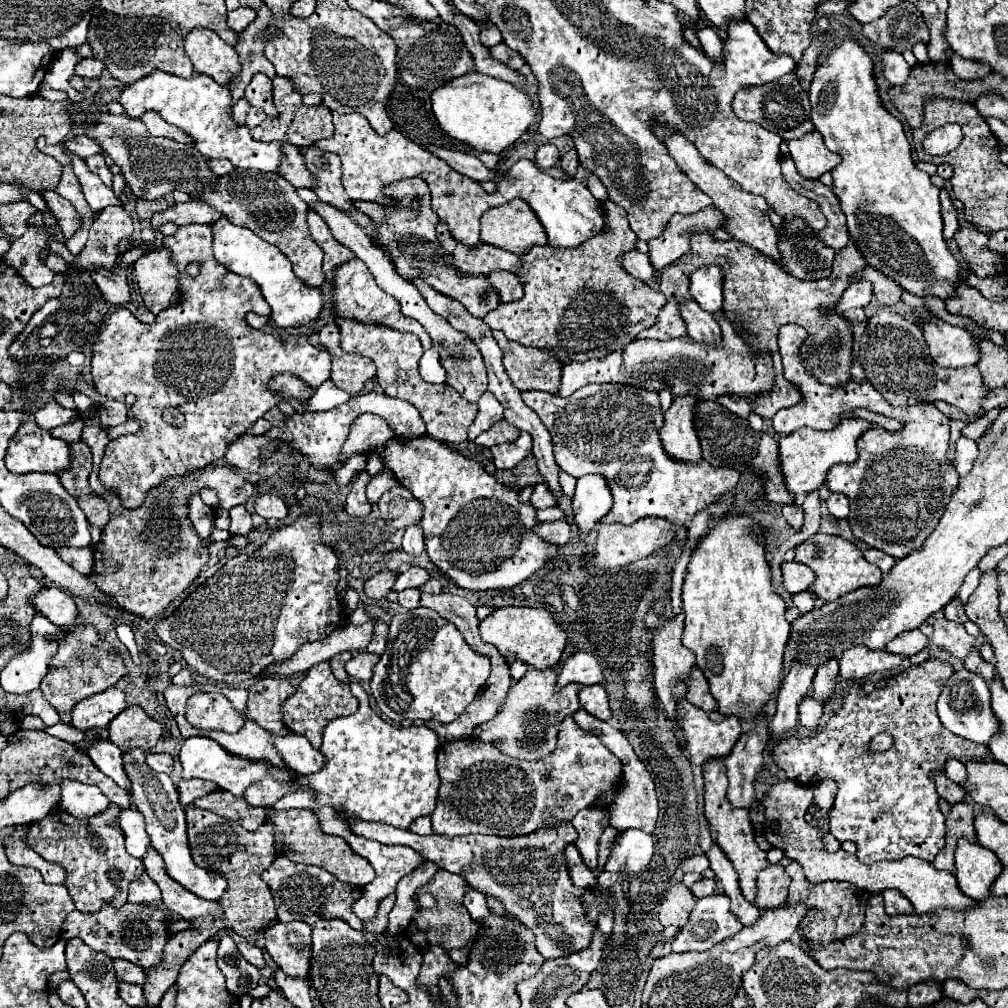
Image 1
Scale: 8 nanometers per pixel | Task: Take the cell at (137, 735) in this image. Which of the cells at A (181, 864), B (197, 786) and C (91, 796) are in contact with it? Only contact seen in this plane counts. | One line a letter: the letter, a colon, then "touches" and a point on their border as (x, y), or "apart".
A: touches (135, 748)
B: apart
C: apart

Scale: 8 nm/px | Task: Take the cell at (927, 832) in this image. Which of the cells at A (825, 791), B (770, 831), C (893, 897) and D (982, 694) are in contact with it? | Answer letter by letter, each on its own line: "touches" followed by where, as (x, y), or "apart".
A: touches (836, 785)
B: touches (892, 860)
C: apart
D: touches (946, 726)

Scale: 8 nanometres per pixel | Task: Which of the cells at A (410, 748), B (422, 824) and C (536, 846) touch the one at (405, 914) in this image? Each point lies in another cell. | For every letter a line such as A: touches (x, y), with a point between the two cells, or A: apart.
A: touches (405, 875)
B: apart
C: touches (432, 862)

